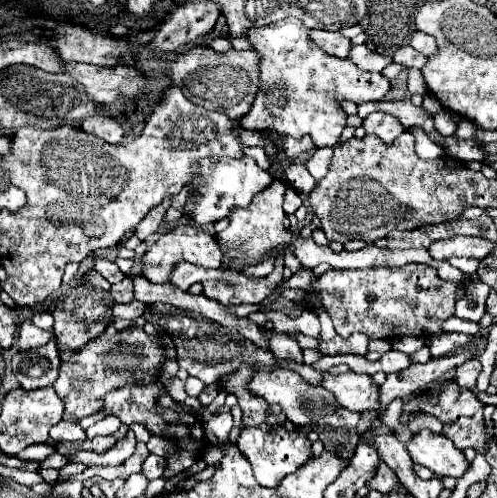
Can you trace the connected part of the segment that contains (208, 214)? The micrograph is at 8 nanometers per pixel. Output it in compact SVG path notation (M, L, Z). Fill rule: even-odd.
M222 157L222 159L214 159L214 161L200 161L198 175L202 175L204 185L190 191L188 203L184 205L184 215L200 227L206 227L206 225L220 221L234 207L246 207L252 201L252 197L258 191L262 191L266 185L270 185L272 179L274 179L268 171L260 169L248 157L240 157L240 159Z

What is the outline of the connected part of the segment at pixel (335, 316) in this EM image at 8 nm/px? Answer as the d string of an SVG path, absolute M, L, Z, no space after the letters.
M408 263L404 267L374 269L330 269L316 279L314 289L322 295L322 303L334 321L334 329L342 337L364 333L370 339L396 339L400 335L434 335L442 323L455 314L455 293L458 285L438 277L437 271L424 263Z

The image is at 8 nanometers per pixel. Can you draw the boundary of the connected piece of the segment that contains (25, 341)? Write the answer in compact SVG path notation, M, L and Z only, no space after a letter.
M30 319L24 321L18 329L18 337L16 337L16 347L20 351L26 351L26 349L34 349L34 347L40 347L44 343L48 343L50 339L54 337L52 331L44 331L44 329L38 329Z

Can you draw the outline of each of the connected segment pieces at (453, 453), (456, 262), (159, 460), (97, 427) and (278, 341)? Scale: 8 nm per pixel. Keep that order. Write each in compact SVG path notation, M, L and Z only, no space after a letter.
M420 431L408 443L408 453L414 463L428 467L438 477L462 477L470 467L466 455L456 449L450 439L430 431Z
M460 257L460 259L448 259L448 263L452 263L454 267L458 267L462 273L466 273L466 275L472 275L472 273L476 273L476 269L478 269L478 259L464 259L464 257Z
M148 455L148 457L146 457L146 461L144 461L144 469L142 469L142 471L144 471L144 475L146 475L148 479L158 479L158 477L162 477L162 475L164 475L166 467L168 467L166 457Z
M107 416L103 420L93 424L86 430L86 437L93 439L97 435L108 436L116 432L120 427L120 420L115 416Z
M264 329L264 333L270 337L268 349L280 357L280 359L292 359L296 363L302 363L302 349L294 339L288 337L288 333L278 333L272 329Z

